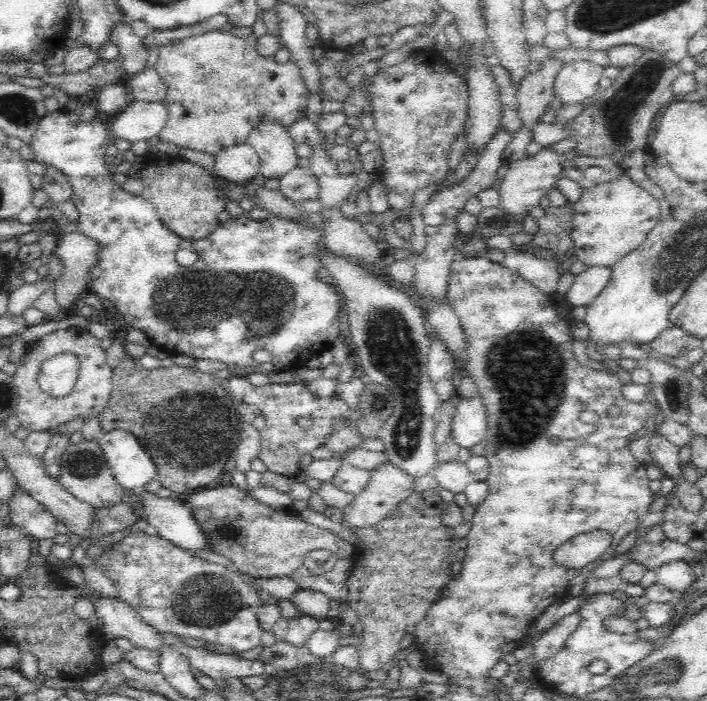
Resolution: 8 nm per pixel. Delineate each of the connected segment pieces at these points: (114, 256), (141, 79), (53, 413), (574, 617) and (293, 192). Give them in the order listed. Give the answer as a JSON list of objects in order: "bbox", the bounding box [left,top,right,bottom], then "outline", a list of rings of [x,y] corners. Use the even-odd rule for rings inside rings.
[{"bbox":[25,103,342,374],"outline":[[[79,103],[75,108],[72,107],[59,107],[52,112],[46,113],[38,124],[38,128],[30,134],[28,140],[26,140],[25,145],[34,152],[34,159],[43,163],[47,167],[56,168],[59,172],[62,172],[69,181],[71,185],[73,194],[71,200],[76,206],[78,211],[78,220],[74,225],[75,228],[82,231],[82,233],[96,239],[100,245],[102,245],[102,256],[100,256],[100,262],[97,268],[92,270],[91,282],[89,285],[89,291],[110,300],[116,310],[122,316],[128,326],[133,329],[140,330],[152,339],[153,342],[160,348],[170,352],[171,354],[186,354],[192,356],[196,359],[199,358],[210,358],[217,359],[226,364],[236,364],[238,366],[254,366],[258,368],[258,372],[266,374],[270,370],[285,370],[286,366],[290,367],[292,365],[303,363],[303,360],[307,359],[312,354],[319,354],[324,349],[330,348],[330,346],[342,337],[339,334],[338,329],[338,313],[342,306],[339,303],[339,295],[334,291],[333,287],[321,282],[317,276],[316,272],[320,268],[320,263],[315,259],[315,256],[311,255],[311,248],[316,241],[322,241],[322,234],[317,230],[308,230],[301,225],[296,223],[288,223],[284,219],[276,217],[268,217],[264,221],[257,222],[251,219],[247,214],[239,217],[238,219],[230,219],[226,223],[220,223],[218,228],[203,238],[202,240],[196,240],[196,242],[184,241],[174,237],[173,234],[160,223],[158,216],[156,215],[156,210],[152,208],[150,202],[142,199],[138,196],[133,196],[130,193],[126,193],[122,186],[112,179],[110,170],[108,170],[108,161],[105,156],[107,147],[113,143],[114,137],[112,136],[112,131],[108,124],[104,124],[98,119],[98,116],[92,118],[92,120],[84,120],[82,116],[82,110],[84,110],[84,105]],[[188,248],[196,254],[198,254],[198,259],[192,264],[192,266],[180,266],[176,261],[176,254],[178,250]],[[258,352],[268,352],[270,354],[270,360],[266,362],[258,362],[256,354]]]},{"bbox":[124,66,168,101],"outline":[[[154,66],[145,67],[140,74],[132,76],[130,80],[125,80],[124,83],[136,101],[163,101],[166,92],[168,92],[168,83],[164,81],[164,77],[156,72]]]},{"bbox":[13,327,112,441],"outline":[[[86,327],[58,328],[27,342],[20,362],[14,364],[13,368],[13,381],[18,395],[15,416],[18,417],[22,428],[43,431],[48,426],[78,421],[78,432],[83,440],[94,441],[105,433],[101,419],[111,396],[112,367],[108,364],[105,350],[99,345],[99,339]],[[62,353],[72,353],[79,360],[79,373],[74,388],[68,394],[50,397],[39,390],[36,382],[37,372],[43,362]]]},{"bbox":[532,612,580,660],"outline":[[[575,612],[563,617],[552,628],[545,631],[540,638],[532,644],[536,658],[540,660],[540,658],[550,658],[550,656],[554,656],[554,654],[562,648],[564,640],[576,630],[578,622],[580,622],[580,617],[578,616],[578,612]]]},{"bbox":[279,165,319,203],"outline":[[[296,165],[279,180],[281,192],[291,200],[303,203],[318,196],[319,183],[310,166]]]}]

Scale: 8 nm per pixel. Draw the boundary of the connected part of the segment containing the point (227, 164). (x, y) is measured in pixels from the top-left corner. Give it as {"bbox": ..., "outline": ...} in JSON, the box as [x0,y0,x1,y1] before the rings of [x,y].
{"bbox":[214,141,260,184],"outline":[[[247,141],[220,150],[214,158],[214,171],[217,177],[234,184],[244,184],[260,174],[260,162],[256,149]]]}

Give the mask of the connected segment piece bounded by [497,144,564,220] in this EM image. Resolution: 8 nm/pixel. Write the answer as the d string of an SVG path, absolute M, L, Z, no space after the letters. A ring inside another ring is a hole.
M544 144L534 154L524 154L518 160L510 160L506 177L497 189L501 199L500 207L512 210L523 220L524 215L529 213L534 205L539 204L540 198L552 189L554 180L563 174L562 160L564 152L560 152L556 144Z

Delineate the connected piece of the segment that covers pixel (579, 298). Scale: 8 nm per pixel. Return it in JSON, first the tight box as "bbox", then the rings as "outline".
{"bbox":[568,267,612,308],"outline":[[[588,267],[580,272],[568,289],[571,308],[588,306],[604,290],[612,277],[612,267]]]}

